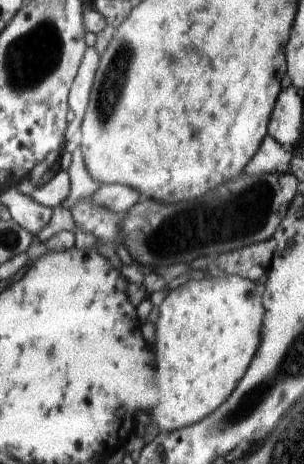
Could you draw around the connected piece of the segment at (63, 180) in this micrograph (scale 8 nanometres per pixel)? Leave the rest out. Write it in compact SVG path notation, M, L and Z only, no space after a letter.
M60 170L52 179L49 179L41 188L37 188L30 181L23 181L23 185L16 186L26 195L45 207L54 208L67 199L70 194L70 177L67 171Z

